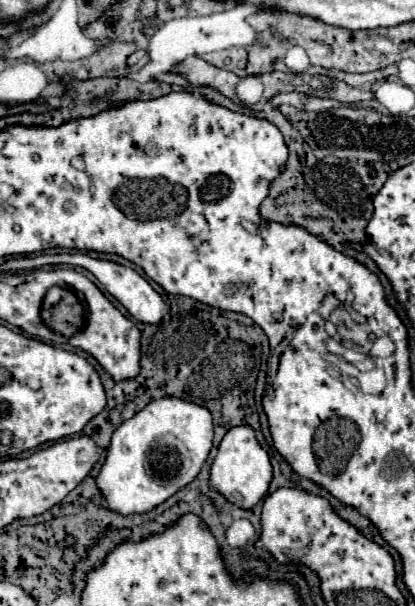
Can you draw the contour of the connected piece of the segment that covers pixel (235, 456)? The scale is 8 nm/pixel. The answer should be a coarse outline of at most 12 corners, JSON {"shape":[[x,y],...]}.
{"shape":[[252,425],[232,427],[210,471],[236,507],[266,495],[272,463]]}

